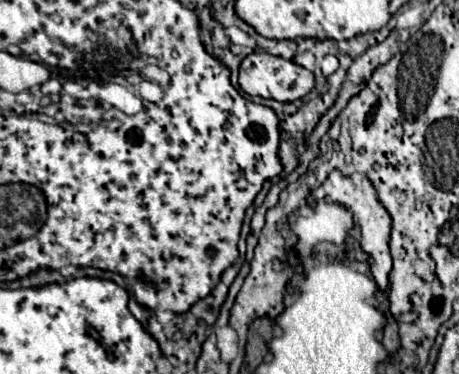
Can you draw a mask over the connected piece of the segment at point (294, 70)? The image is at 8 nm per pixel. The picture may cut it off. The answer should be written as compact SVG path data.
M261 51L250 53L242 61L238 83L246 95L260 95L266 99L290 103L290 101L302 99L306 93L310 93L310 89L314 87L314 75L308 69L304 69L292 61L286 61L282 57L274 57L274 55L268 55L268 53Z

